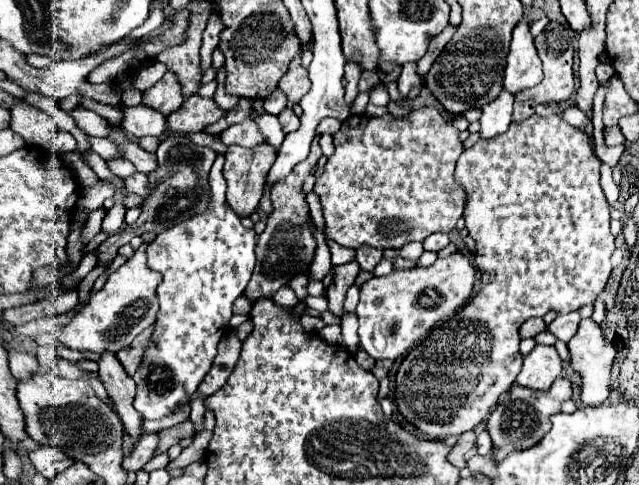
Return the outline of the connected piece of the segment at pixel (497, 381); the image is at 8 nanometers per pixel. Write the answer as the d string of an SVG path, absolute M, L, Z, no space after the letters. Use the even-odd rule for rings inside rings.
M533 115L527 121L521 123L511 123L509 131L505 135L495 137L493 141L485 143L485 141L477 141L471 149L465 149L457 161L457 171L455 171L457 181L467 189L467 207L465 207L465 225L469 231L469 237L475 239L475 265L481 273L481 289L473 295L473 299L467 303L467 307L463 307L459 313L455 313L455 317L451 317L447 323L441 323L439 327L435 327L421 343L417 343L407 357L403 359L399 371L397 371L397 387L395 387L395 401L399 405L401 415L411 421L417 429L421 429L425 435L429 435L431 439L445 439L449 435L461 435L471 431L475 425L479 425L481 421L487 419L487 415L491 413L491 409L497 405L499 397L515 383L519 371L521 371L521 363L523 363L523 355L519 353L519 327L531 319L531 317L543 317L549 311L557 311L561 313L571 313L577 311L583 305L589 305L597 299L597 295L603 291L609 273L611 273L611 253L615 249L615 237L609 233L609 203L603 195L603 189L599 185L599 159L593 155L591 145L589 145L589 137L575 129L573 125L565 123L559 115L549 115L549 117L539 117Z

